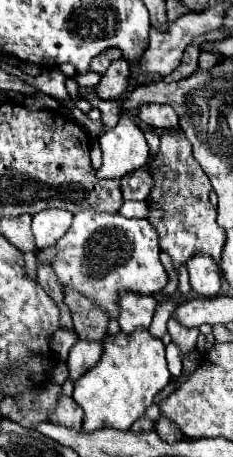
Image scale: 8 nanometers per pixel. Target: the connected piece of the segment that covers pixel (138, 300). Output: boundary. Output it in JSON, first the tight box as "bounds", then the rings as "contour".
{"bounds":[118,293,158,333],"contour":[[[124,293],[118,303],[120,303],[118,323],[124,333],[132,333],[136,327],[148,327],[158,305],[152,295],[138,293]]]}

